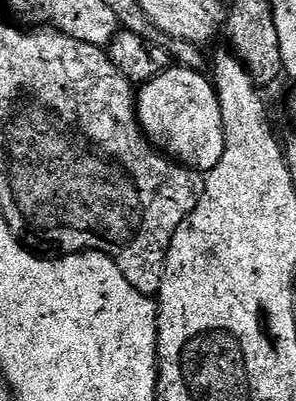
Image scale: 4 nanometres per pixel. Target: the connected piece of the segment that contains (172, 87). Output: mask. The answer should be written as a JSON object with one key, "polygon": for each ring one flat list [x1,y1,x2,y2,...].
{"polygon":[[170,66,160,71,153,79,148,80,137,92,137,111,139,126,143,135,162,155,186,166,194,168,200,174,211,171,217,162,221,162,221,154,225,150,223,123,221,122,221,106,215,93,215,85,210,79,206,80,203,72,194,72,192,68]]}

